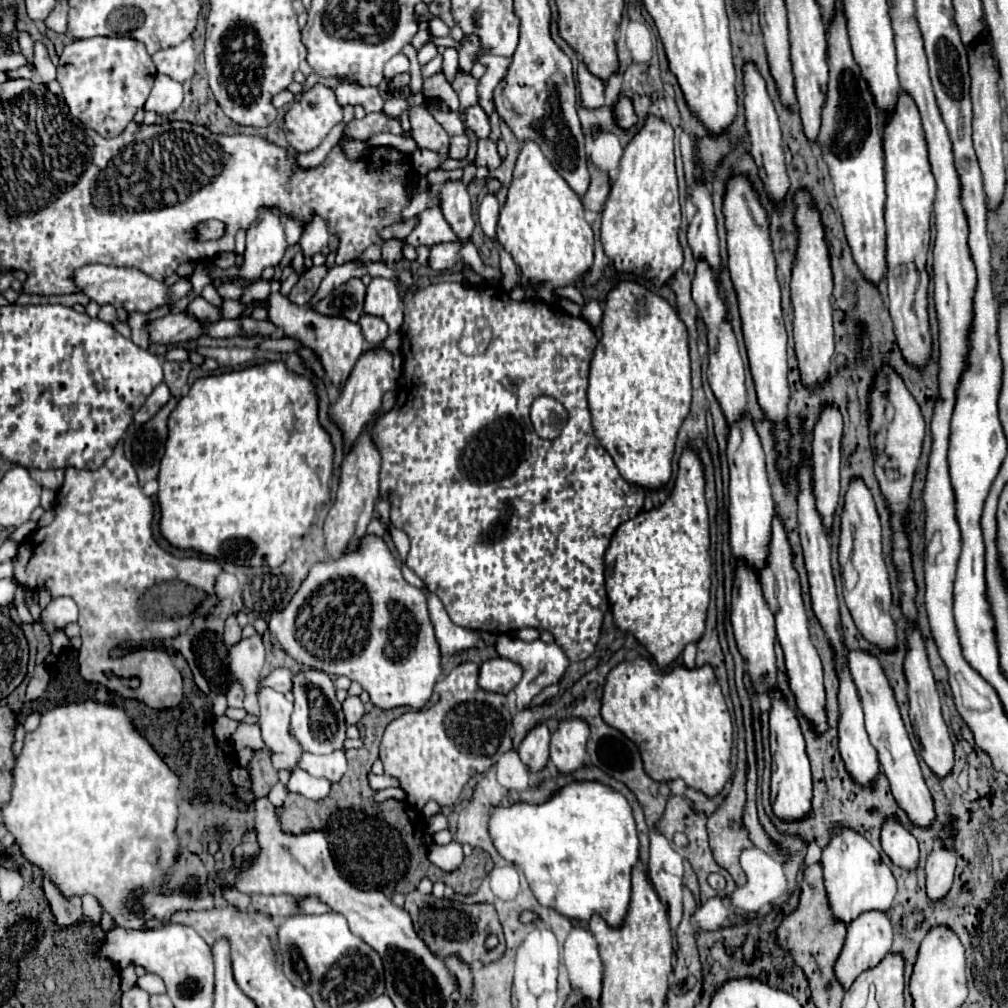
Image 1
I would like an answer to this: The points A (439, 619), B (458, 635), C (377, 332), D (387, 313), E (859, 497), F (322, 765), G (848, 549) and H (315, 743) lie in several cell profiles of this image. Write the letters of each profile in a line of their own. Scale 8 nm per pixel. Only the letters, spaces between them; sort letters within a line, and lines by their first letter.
A B
C
D
E G
F
H

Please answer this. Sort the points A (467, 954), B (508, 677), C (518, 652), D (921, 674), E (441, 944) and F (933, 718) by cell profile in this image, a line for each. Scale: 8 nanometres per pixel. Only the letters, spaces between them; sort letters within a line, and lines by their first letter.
A E
B
C
D F

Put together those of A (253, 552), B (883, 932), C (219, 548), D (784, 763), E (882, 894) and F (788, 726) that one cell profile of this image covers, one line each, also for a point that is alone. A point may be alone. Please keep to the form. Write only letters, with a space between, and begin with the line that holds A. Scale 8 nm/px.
A C
B
D F
E

